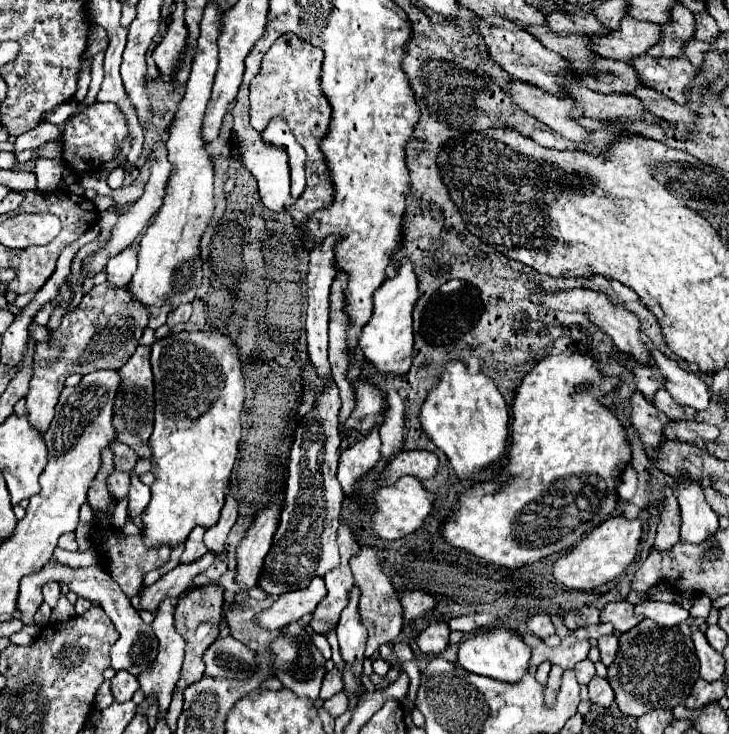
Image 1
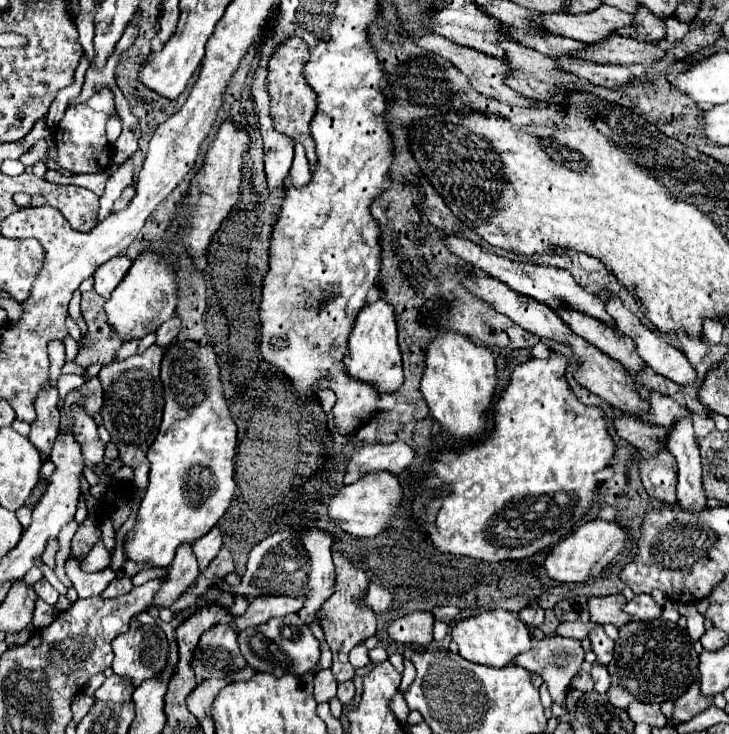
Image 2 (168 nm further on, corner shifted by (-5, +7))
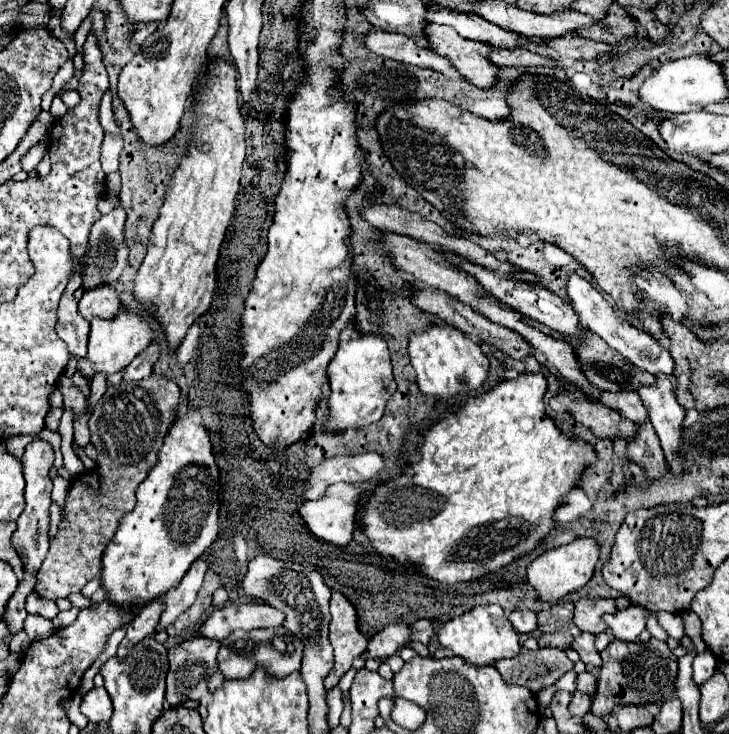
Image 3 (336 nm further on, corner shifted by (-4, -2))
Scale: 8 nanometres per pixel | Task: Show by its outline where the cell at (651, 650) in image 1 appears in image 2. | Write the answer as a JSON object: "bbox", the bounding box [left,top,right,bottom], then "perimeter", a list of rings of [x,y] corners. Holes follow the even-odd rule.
{"bbox":[607,619,699,709],"perimeter":[[[661,619],[655,621],[629,621],[619,629],[619,639],[615,641],[615,655],[607,665],[611,675],[609,701],[621,709],[627,709],[633,701],[639,703],[665,703],[675,701],[689,689],[689,685],[699,681],[699,653],[693,649],[693,641],[687,629],[681,629],[677,623],[667,623]]]}

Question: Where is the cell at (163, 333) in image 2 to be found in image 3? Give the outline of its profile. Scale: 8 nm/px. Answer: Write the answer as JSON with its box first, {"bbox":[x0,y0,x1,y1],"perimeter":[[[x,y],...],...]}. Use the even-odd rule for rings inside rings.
{"bbox":[122,344,160,382],"perimeter":[[[150,344],[150,346],[148,346],[144,352],[140,352],[140,354],[134,358],[134,362],[124,370],[122,380],[124,380],[124,382],[134,382],[134,380],[142,380],[142,378],[150,376],[150,374],[152,374],[152,366],[154,366],[154,362],[158,360],[158,354],[160,354],[158,344]]]}

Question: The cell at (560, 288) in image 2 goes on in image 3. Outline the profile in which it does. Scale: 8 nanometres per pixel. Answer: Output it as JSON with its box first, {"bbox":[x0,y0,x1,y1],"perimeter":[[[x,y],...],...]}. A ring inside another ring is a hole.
{"bbox":[360,204,512,274],"perimeter":[[[372,204],[372,206],[364,206],[360,210],[360,216],[370,222],[374,228],[378,230],[388,230],[388,232],[396,232],[396,234],[404,234],[404,236],[410,236],[410,238],[418,238],[418,242],[428,242],[432,244],[436,250],[456,250],[456,254],[464,256],[464,258],[472,258],[472,262],[480,264],[480,266],[486,266],[488,270],[496,270],[500,274],[512,270],[512,264],[510,262],[500,262],[494,258],[494,254],[490,254],[488,250],[480,248],[478,244],[462,238],[462,236],[450,236],[446,234],[438,224],[414,214],[414,212],[408,212],[408,210],[402,210],[400,206],[386,206],[386,204]]]}

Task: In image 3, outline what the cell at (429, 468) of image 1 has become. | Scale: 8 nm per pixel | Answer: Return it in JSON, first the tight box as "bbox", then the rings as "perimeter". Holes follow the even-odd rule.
{"bbox":[302,452,384,500],"perimeter":[[[376,452],[326,458],[324,462],[310,468],[310,476],[306,480],[302,498],[316,500],[328,486],[336,482],[350,482],[350,484],[366,482],[374,474],[378,474],[382,468],[384,468],[384,460]]]}

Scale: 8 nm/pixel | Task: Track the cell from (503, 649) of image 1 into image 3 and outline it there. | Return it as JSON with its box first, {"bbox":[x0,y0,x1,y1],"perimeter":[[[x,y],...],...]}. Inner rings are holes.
{"bbox":[438,604,520,666],"perimeter":[[[498,604],[474,606],[472,610],[454,616],[438,628],[438,642],[444,648],[450,648],[456,656],[474,662],[476,666],[490,666],[500,658],[514,658],[520,652],[520,636],[504,616],[504,610]]]}

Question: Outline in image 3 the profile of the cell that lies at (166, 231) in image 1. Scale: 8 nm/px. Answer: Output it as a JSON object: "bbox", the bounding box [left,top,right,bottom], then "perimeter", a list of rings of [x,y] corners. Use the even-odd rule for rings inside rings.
{"bbox":[86,310,152,376],"perimeter":[[[122,310],[122,312],[118,312],[116,320],[112,320],[112,322],[100,322],[100,320],[90,322],[90,342],[88,342],[86,358],[94,364],[94,372],[112,376],[112,374],[124,370],[142,350],[146,350],[150,340],[152,340],[150,320],[146,316],[140,318],[138,314]]]}

